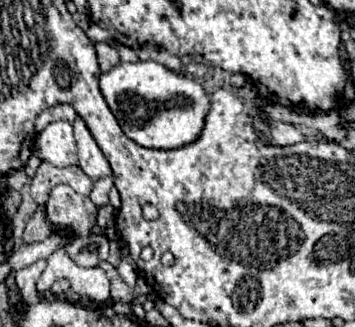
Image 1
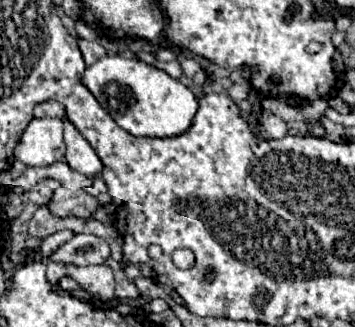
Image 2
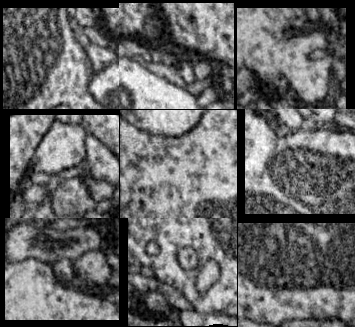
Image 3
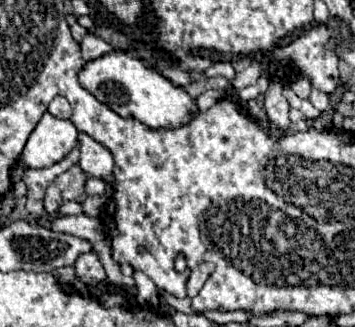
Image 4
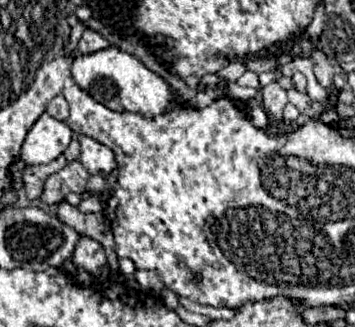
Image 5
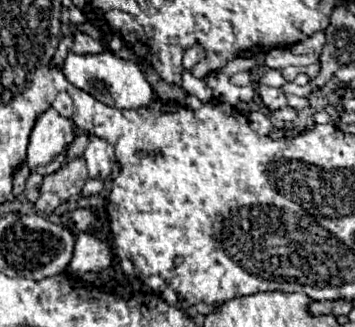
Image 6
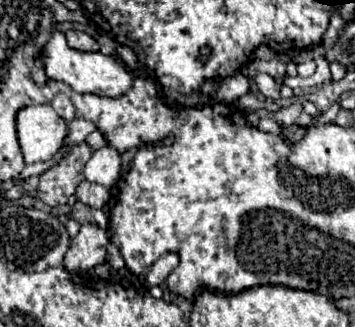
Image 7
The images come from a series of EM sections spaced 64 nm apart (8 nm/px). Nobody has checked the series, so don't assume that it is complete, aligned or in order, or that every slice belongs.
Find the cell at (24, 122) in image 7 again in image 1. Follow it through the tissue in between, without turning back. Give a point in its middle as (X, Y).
(58, 147)

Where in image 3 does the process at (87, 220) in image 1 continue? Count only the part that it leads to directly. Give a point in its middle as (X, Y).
(71, 197)

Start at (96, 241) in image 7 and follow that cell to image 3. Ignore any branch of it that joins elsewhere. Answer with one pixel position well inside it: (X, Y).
(93, 267)

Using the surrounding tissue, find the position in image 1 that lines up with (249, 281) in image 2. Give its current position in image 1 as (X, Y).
(232, 282)

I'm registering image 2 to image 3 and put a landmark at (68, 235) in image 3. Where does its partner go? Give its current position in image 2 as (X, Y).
(73, 243)

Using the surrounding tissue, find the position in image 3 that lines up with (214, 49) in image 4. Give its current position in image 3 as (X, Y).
(211, 51)

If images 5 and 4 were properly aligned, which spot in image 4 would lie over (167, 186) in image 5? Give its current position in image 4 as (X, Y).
(169, 186)

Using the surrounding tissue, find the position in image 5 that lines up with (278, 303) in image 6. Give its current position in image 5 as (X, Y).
(282, 305)

